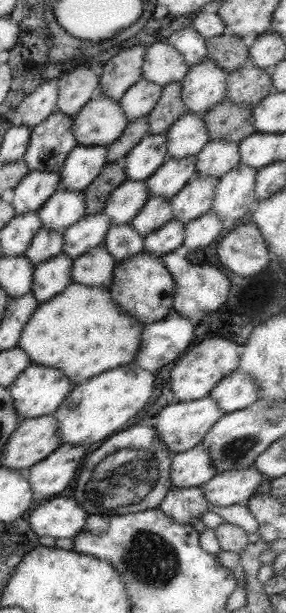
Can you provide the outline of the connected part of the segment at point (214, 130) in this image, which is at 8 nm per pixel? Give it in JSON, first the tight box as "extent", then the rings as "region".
{"extent":[202,100,255,143],"region":[[[232,100],[221,101],[202,115],[209,140],[239,143],[255,133],[251,124],[251,108]]]}

